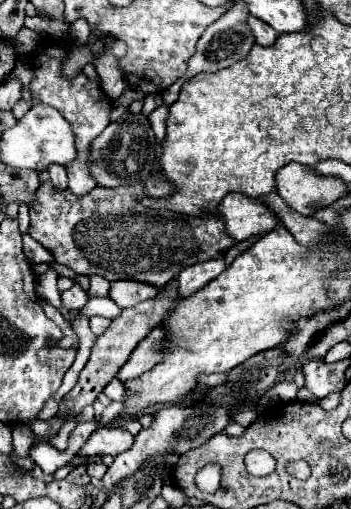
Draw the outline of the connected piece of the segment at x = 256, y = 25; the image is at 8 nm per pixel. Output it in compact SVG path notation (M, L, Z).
M248 16L248 30L254 34L256 42L262 46L270 46L278 36L278 32L274 28L270 28L268 24L264 24L262 20L258 20L254 16Z

